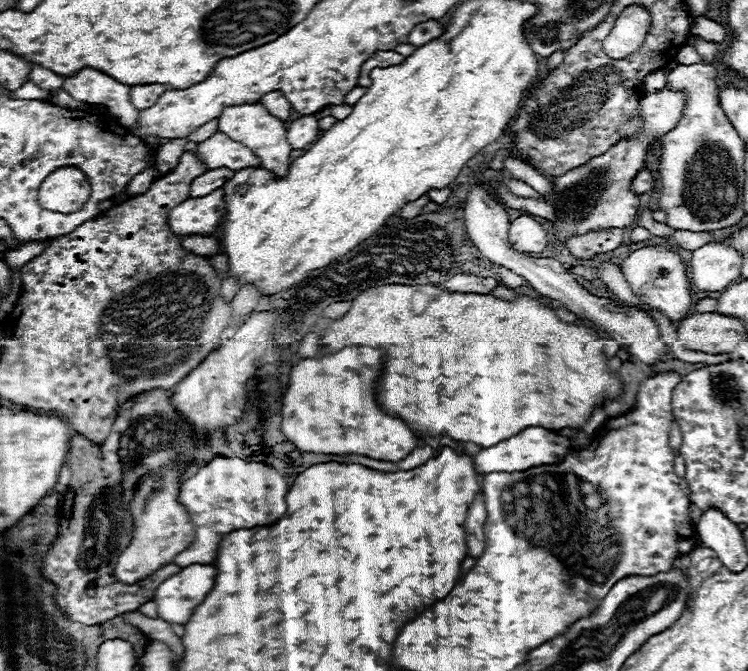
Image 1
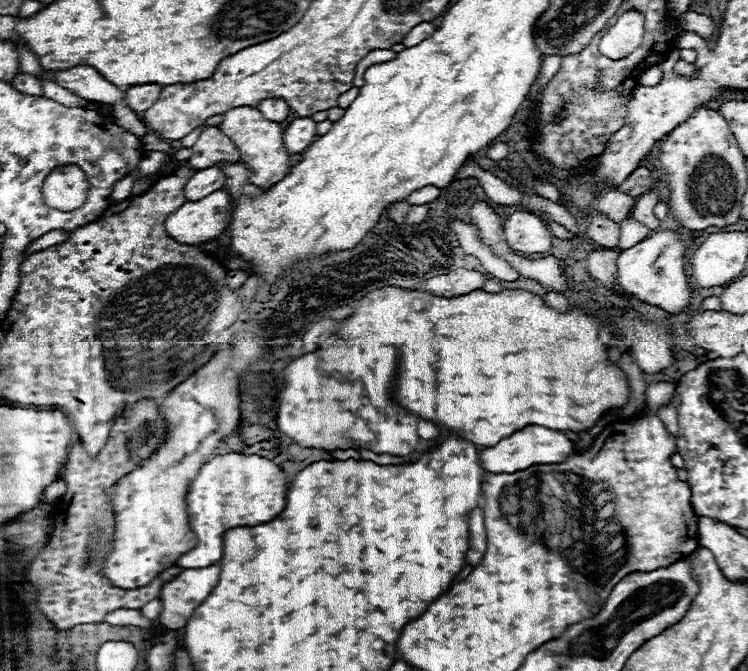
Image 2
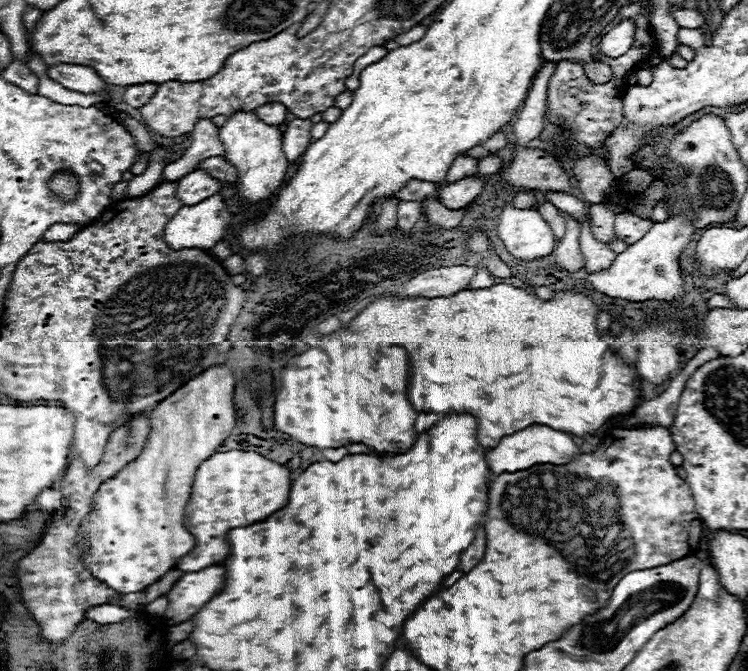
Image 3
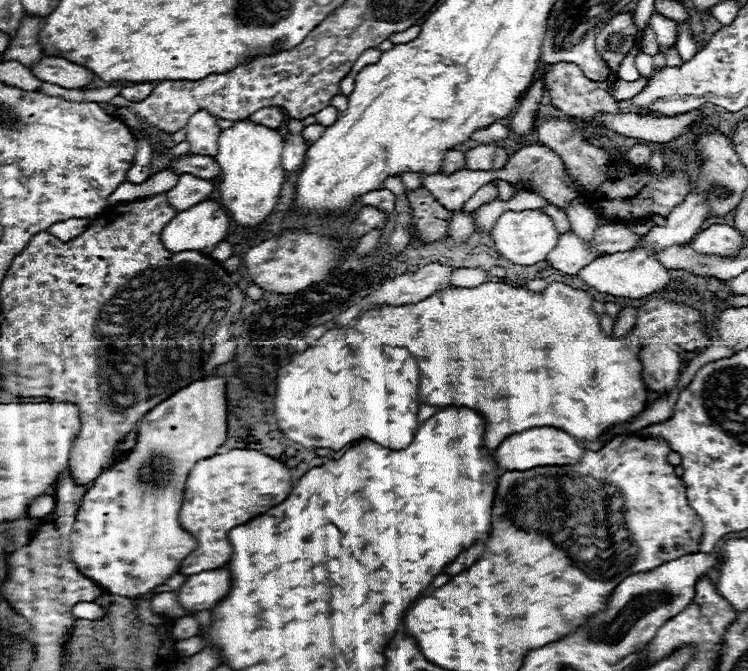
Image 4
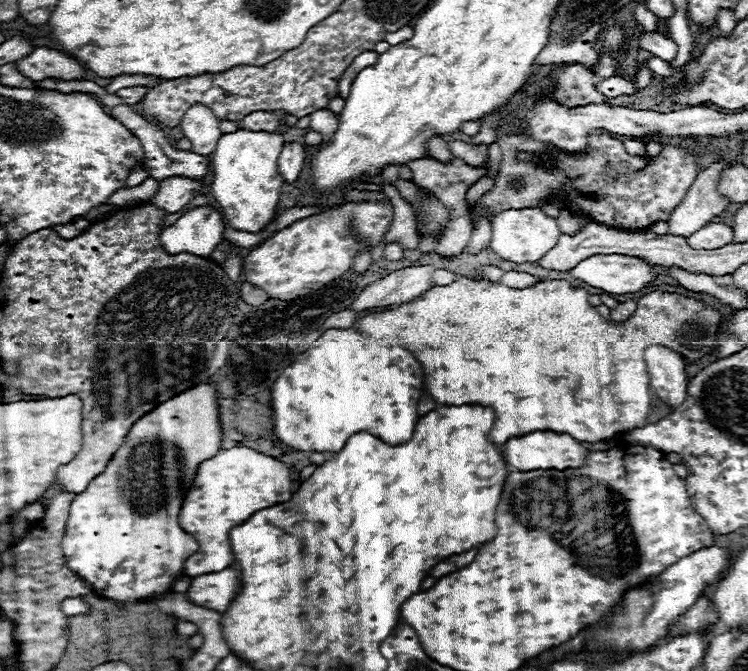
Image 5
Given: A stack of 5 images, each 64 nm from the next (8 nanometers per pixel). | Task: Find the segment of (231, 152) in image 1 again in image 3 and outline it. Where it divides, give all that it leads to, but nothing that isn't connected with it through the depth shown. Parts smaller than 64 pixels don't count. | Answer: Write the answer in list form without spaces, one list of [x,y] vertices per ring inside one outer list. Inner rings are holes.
[[[204,118],[192,130],[192,146],[184,152],[184,156],[180,160],[176,160],[164,168],[162,182],[178,180],[182,176],[190,174],[192,170],[196,170],[202,160],[212,158],[212,156],[222,156],[224,152],[226,152],[226,148],[220,142],[218,126],[214,126],[212,120]]]

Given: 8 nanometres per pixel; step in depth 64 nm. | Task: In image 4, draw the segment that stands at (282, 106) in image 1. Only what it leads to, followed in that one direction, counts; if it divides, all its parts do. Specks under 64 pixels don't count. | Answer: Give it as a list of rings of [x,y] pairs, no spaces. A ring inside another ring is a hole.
[[[278,106],[260,108],[260,110],[256,110],[256,112],[250,116],[250,120],[252,120],[252,122],[258,122],[258,124],[262,124],[262,126],[266,126],[266,128],[276,130],[276,128],[280,128],[282,122],[284,122],[284,112],[282,112]]]

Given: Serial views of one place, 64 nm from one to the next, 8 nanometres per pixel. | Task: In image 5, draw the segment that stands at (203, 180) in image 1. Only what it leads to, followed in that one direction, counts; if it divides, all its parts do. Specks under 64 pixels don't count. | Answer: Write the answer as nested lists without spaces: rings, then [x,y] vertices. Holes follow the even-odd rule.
[[[176,176],[168,178],[168,182],[162,182],[162,190],[158,190],[156,196],[152,196],[148,202],[154,202],[156,206],[162,206],[168,214],[184,210],[194,196],[202,194],[202,184],[186,178],[186,176]]]

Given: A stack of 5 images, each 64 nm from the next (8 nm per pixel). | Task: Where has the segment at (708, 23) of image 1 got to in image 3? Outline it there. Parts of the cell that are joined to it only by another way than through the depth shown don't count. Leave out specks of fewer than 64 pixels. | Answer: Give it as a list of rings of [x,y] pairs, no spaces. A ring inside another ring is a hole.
[[[686,8],[676,10],[672,16],[680,28],[700,28],[706,22],[702,14],[698,14],[696,10],[686,10]]]

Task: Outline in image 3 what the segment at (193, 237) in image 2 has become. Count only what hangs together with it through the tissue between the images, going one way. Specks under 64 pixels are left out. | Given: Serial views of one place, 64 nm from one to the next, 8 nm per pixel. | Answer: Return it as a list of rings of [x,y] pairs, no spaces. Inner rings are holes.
[[[214,194],[194,206],[182,206],[176,212],[176,216],[166,224],[164,238],[166,238],[166,242],[170,242],[170,246],[174,246],[174,250],[182,250],[182,248],[210,250],[226,234],[230,218],[232,218],[232,214],[226,206],[226,200],[220,194]]]

